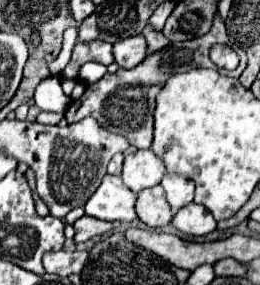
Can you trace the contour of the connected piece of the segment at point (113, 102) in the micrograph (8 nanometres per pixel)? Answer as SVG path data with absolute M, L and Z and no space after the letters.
M216 16L214 26L210 28L208 34L194 38L194 40L188 40L188 42L172 42L170 46L162 48L160 52L148 54L136 68L132 68L132 70L118 68L118 72L106 74L98 82L86 86L86 92L78 100L72 100L66 110L68 124L78 122L86 116L92 116L108 132L132 134L132 146L150 148L156 96L164 88L162 84L166 84L166 80L178 72L188 72L192 68L216 68L208 58L208 48L216 42L230 44L230 38L226 34L226 26L218 16Z

